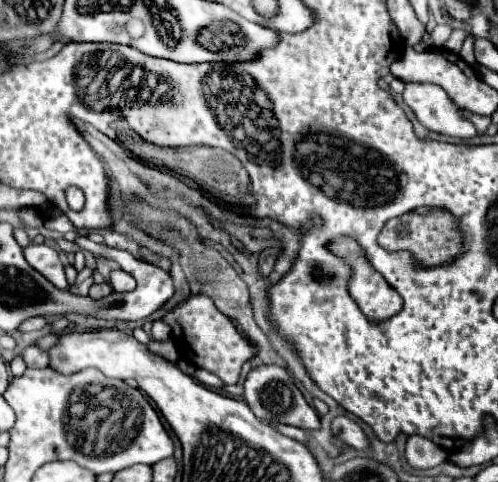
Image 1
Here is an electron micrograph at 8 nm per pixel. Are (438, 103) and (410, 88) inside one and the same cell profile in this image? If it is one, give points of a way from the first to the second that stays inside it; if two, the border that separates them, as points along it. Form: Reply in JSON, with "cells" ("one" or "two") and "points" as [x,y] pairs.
{"cells":"one","points":[[424,96]]}

